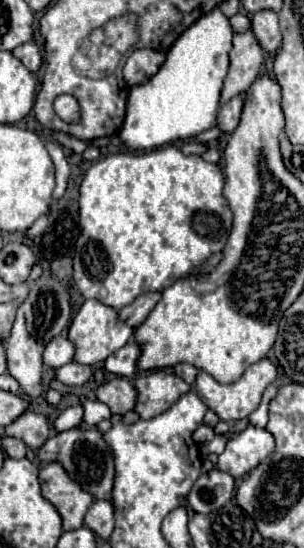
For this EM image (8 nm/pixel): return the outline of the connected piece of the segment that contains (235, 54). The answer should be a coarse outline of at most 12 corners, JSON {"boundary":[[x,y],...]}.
{"boundary":[[251,30],[233,36],[221,106],[263,70]]}

